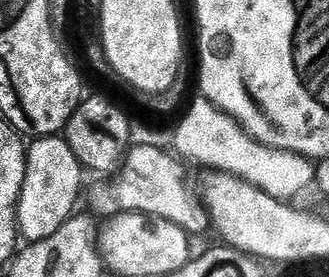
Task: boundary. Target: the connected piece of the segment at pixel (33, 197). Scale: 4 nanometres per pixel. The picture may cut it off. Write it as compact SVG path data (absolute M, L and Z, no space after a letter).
M63 136L36 137L32 142L26 149L26 179L20 192L20 204L16 206L18 229L28 243L54 235L77 212L76 204L80 201L80 188L86 175L84 165Z

